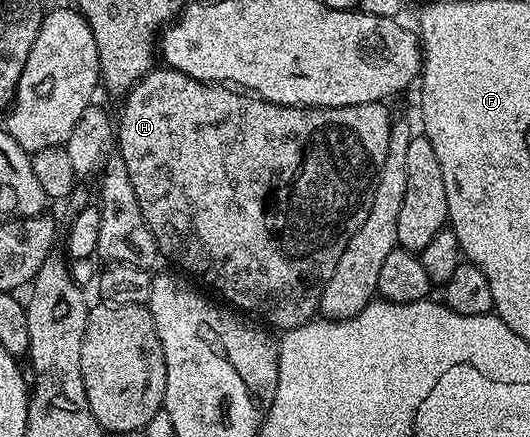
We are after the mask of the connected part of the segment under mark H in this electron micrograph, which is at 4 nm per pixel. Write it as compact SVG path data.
M168 67L150 69L147 76L139 78L129 88L122 101L125 102L121 105L121 114L116 114L115 117L115 145L118 150L121 148L120 164L124 165L131 179L131 187L135 187L139 211L143 213L145 226L155 239L158 254L164 260L166 257L167 260L174 261L178 270L186 269L181 271L190 278L198 277L193 279L214 285L234 310L244 311L246 314L254 313L249 314L254 318L262 317L257 319L274 330L294 329L314 320L321 303L321 292L337 269L339 255L343 255L347 243L351 243L351 235L359 231L363 219L367 219L367 211L371 211L373 195L370 182L365 182L365 157L373 163L380 163L389 153L391 116L384 109L386 106L380 101L330 109L276 105L248 91L225 83L196 81Z

